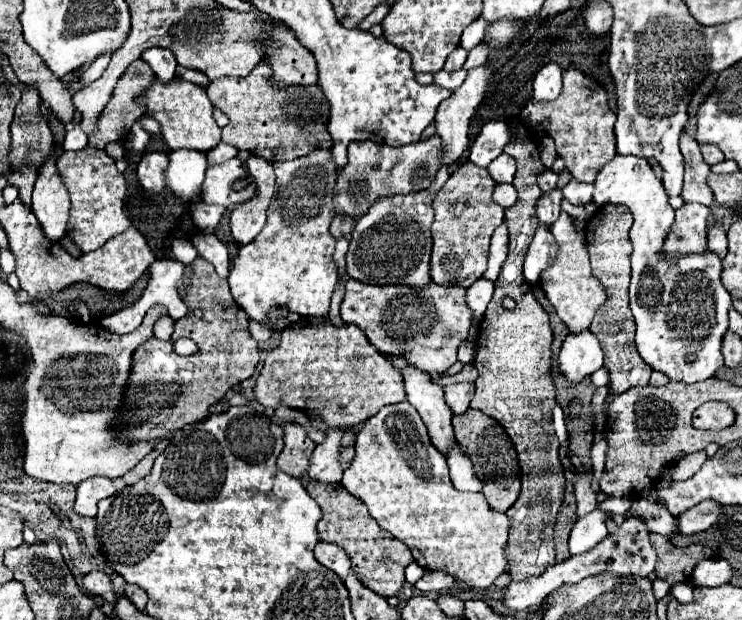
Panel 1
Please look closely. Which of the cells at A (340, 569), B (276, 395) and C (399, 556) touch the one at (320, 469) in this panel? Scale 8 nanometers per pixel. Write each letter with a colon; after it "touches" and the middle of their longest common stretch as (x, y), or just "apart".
A: apart
B: touches (337, 426)
C: touches (323, 481)

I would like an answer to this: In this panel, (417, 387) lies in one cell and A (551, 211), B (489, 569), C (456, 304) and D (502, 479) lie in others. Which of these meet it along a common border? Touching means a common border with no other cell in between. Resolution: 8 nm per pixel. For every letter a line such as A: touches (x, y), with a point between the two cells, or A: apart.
A: apart
B: touches (425, 426)
C: touches (410, 363)
D: touches (453, 429)

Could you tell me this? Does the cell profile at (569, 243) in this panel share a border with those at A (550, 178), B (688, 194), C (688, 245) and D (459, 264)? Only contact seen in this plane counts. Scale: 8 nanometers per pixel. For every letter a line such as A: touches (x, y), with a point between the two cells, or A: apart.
A: apart
B: apart
C: apart
D: apart

